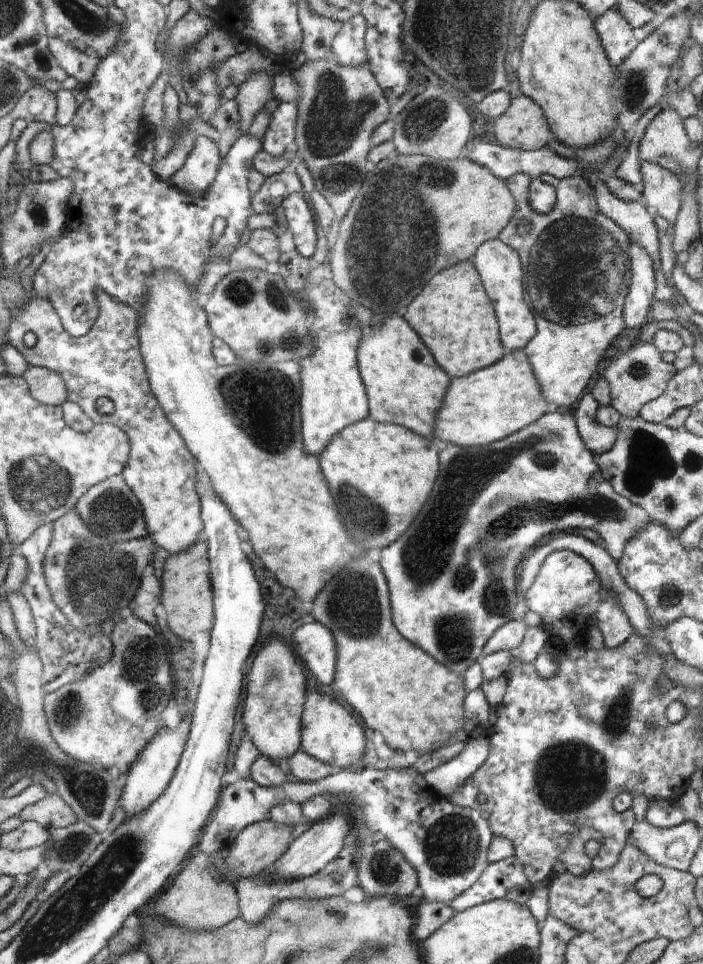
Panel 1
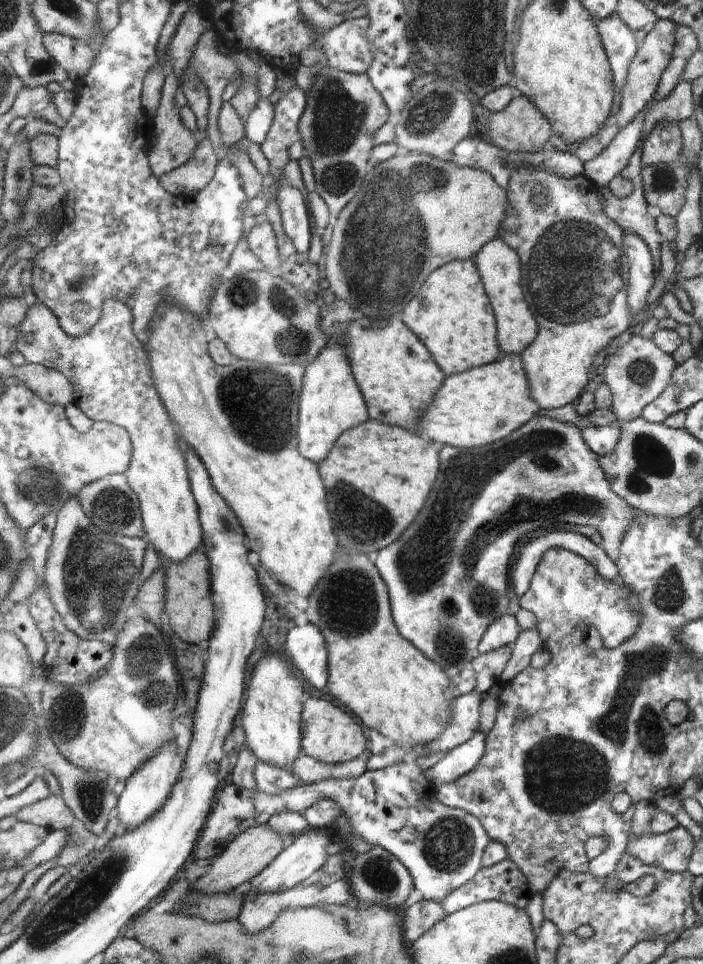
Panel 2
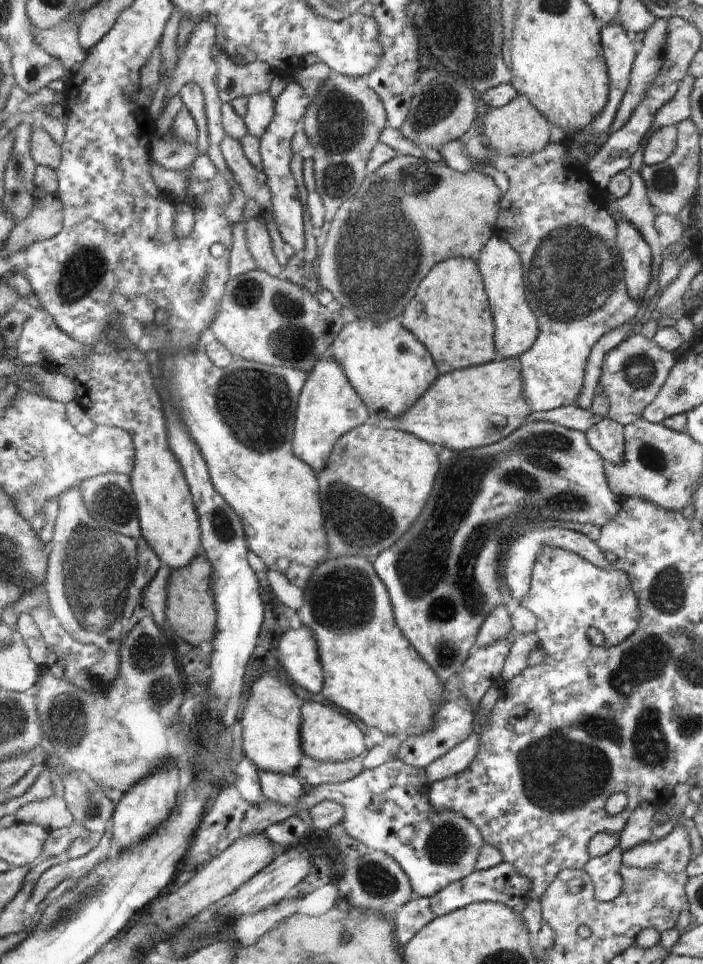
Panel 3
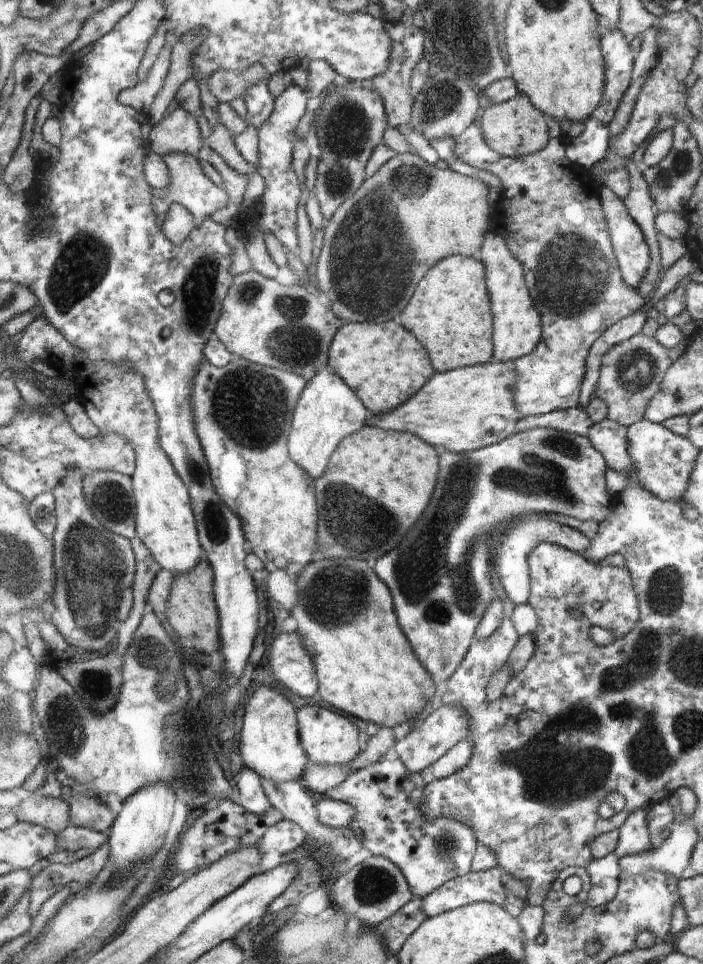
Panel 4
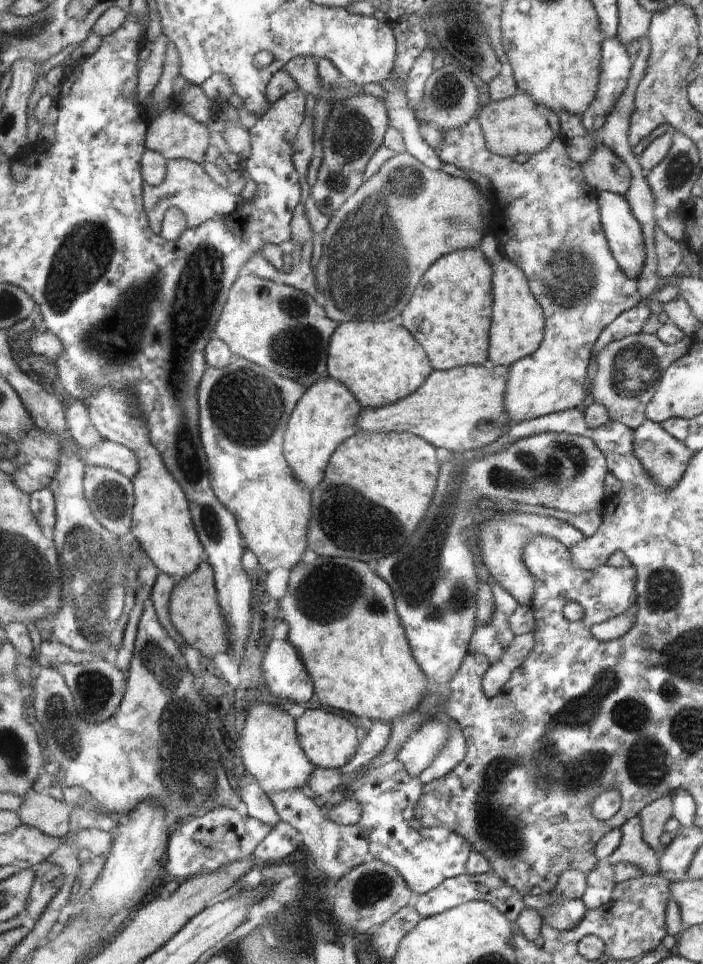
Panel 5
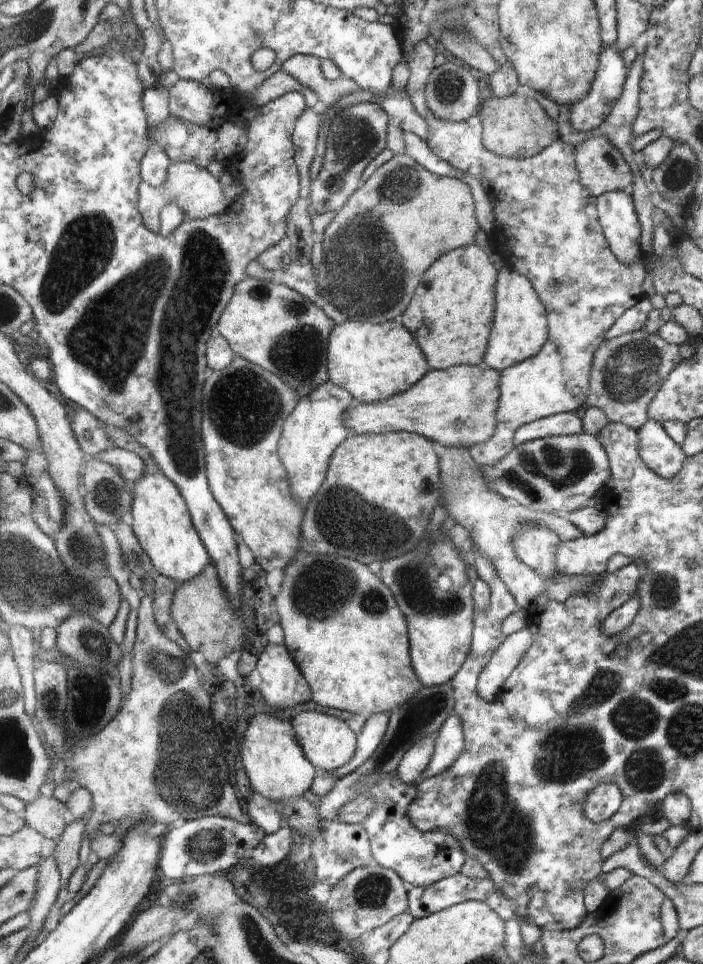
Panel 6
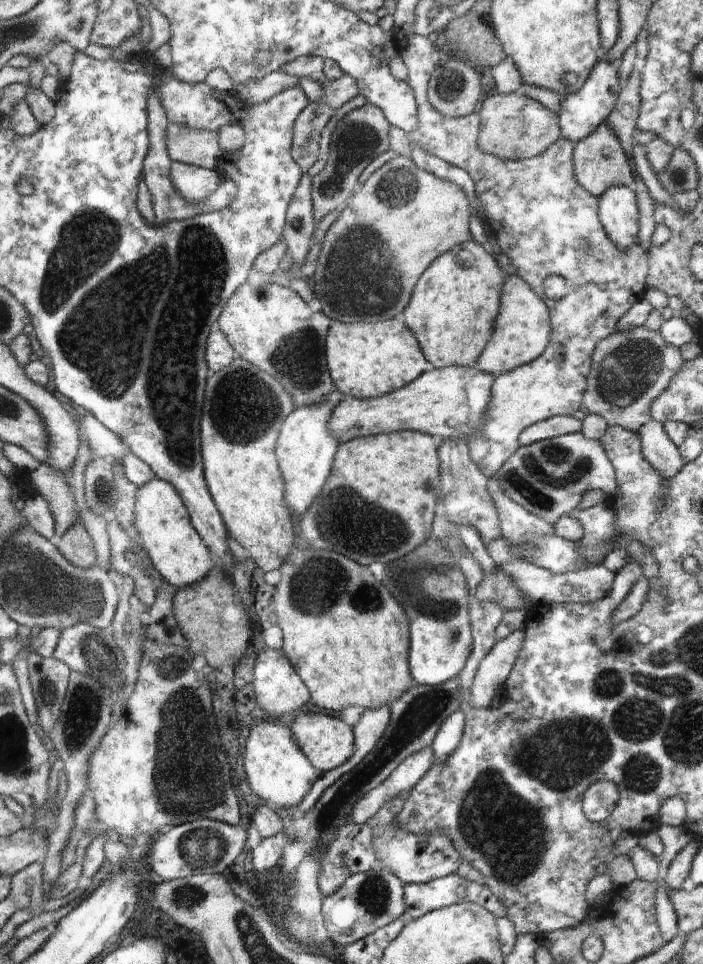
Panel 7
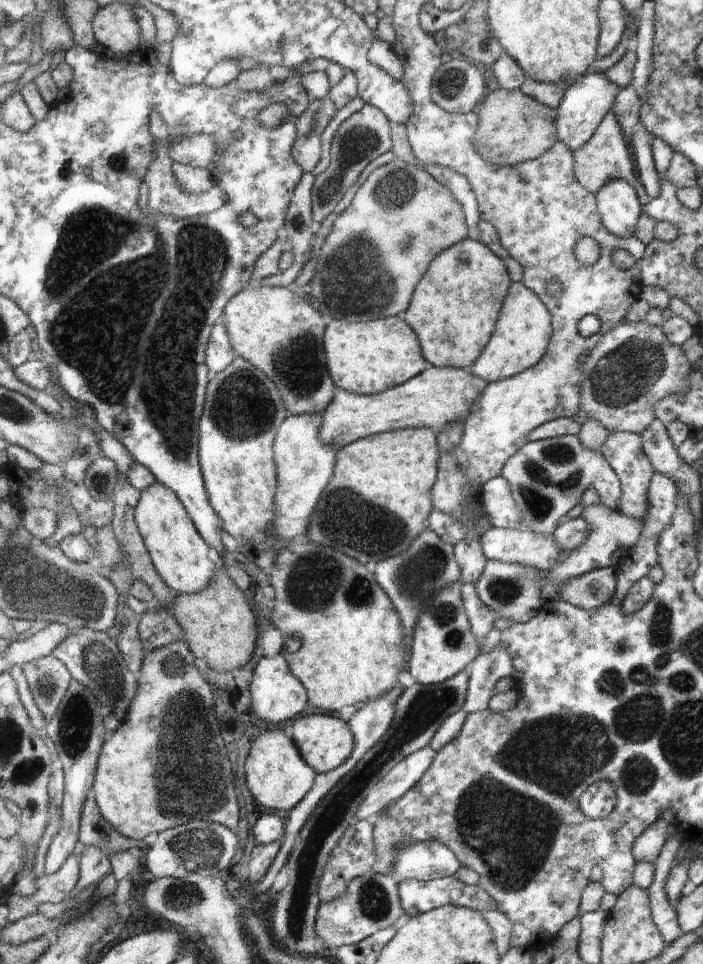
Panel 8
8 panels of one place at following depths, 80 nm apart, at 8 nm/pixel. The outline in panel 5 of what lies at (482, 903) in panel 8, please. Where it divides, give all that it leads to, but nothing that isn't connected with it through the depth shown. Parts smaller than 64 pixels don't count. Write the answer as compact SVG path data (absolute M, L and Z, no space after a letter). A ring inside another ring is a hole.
M466 872L446 880L443 880L436 888L429 890L426 894L419 895L414 900L416 912L421 918L436 916L445 910L457 907L468 901L488 901L492 903L500 912L503 912L513 923L525 907L523 896L512 887L509 887L496 873L482 873L471 875Z

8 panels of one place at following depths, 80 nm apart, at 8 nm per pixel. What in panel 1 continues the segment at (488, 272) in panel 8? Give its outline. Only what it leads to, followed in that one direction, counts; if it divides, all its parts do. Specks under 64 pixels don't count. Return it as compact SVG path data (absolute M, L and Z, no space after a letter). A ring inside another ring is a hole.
M472 260L460 262L440 270L424 286L419 296L408 304L403 315L408 325L419 334L423 344L430 350L436 363L447 373L449 378L467 376L474 370L487 368L504 359L506 350L502 348L499 338L499 326L493 305L486 295L482 280Z

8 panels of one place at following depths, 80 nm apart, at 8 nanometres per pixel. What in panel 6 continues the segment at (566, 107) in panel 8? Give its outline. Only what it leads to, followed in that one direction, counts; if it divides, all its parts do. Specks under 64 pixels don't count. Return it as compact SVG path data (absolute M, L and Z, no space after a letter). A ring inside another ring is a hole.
M613 46L603 47L589 93L569 106L569 121L580 132L597 129L613 109L627 79L627 64Z

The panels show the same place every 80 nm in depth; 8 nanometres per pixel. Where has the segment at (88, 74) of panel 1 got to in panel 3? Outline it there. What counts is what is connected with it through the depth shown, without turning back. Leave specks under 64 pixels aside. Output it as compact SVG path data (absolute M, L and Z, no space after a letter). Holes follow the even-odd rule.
M77 17L54 28L38 29L33 26L35 42L50 56L55 56L67 73L78 72L87 60L88 51L79 43Z

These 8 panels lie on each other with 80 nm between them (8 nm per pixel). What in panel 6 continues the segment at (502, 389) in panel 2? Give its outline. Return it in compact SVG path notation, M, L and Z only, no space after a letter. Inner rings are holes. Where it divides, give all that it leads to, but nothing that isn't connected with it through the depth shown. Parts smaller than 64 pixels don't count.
M483 365L430 369L408 391L378 403L359 403L345 413L345 425L358 435L408 431L445 447L472 448L494 434L501 372Z

